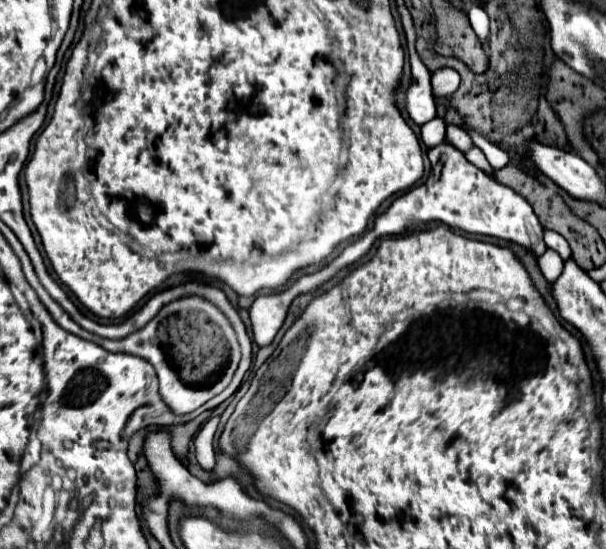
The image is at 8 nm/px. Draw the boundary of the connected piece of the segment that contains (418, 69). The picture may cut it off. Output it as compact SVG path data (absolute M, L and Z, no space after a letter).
M407 41L407 53L409 53L409 63L411 63L411 85L407 89L407 97L405 97L405 109L409 113L409 117L423 125L427 121L431 121L433 117L437 117L437 107L447 107L451 101L451 95L445 97L437 97L431 93L431 75L425 69L423 61L419 59L413 43Z

